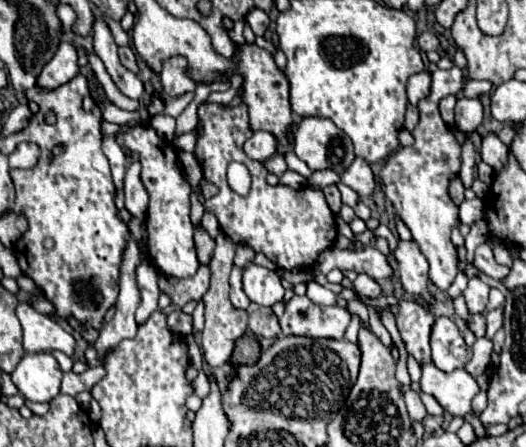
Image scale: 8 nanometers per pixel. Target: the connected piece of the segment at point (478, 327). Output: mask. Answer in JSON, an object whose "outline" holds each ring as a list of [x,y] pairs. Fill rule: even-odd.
{"outline":[[[471,315],[467,321],[469,329],[475,333],[475,337],[483,337],[485,335],[485,315]]]}

